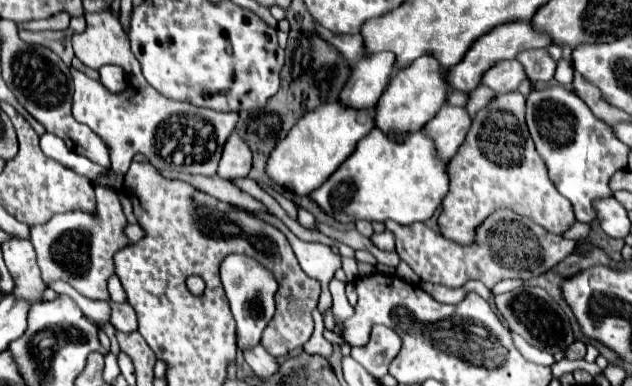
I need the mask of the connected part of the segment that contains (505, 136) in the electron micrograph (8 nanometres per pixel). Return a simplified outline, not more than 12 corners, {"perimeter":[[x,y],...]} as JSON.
{"perimeter":[[525,96],[475,114],[439,226],[459,244],[497,208],[575,222],[525,128]]}

